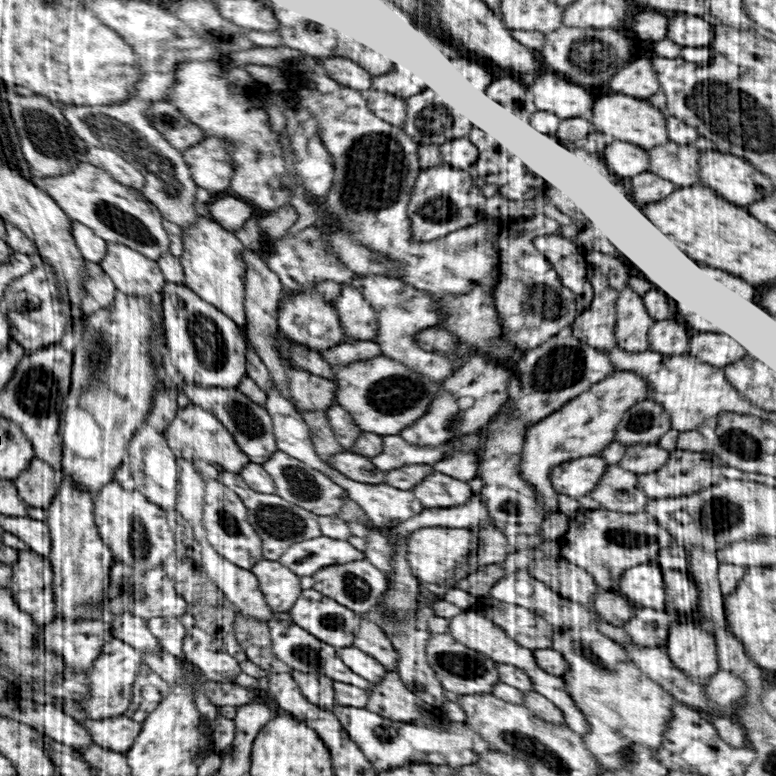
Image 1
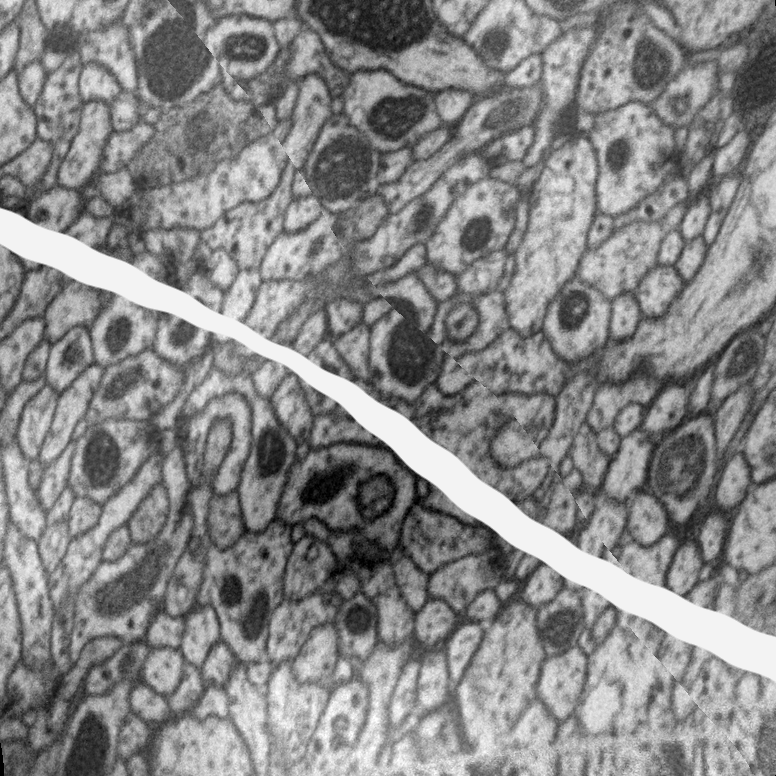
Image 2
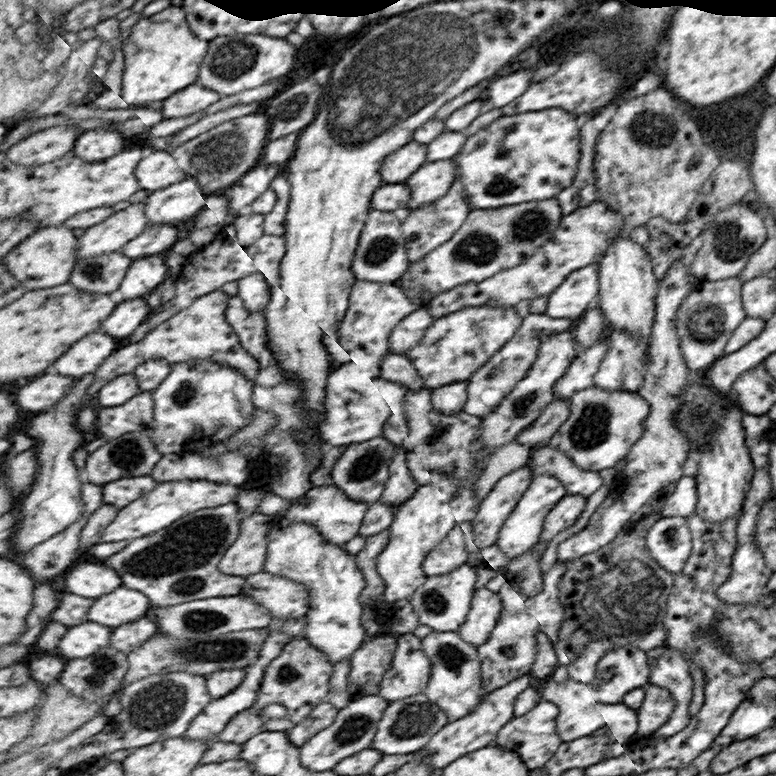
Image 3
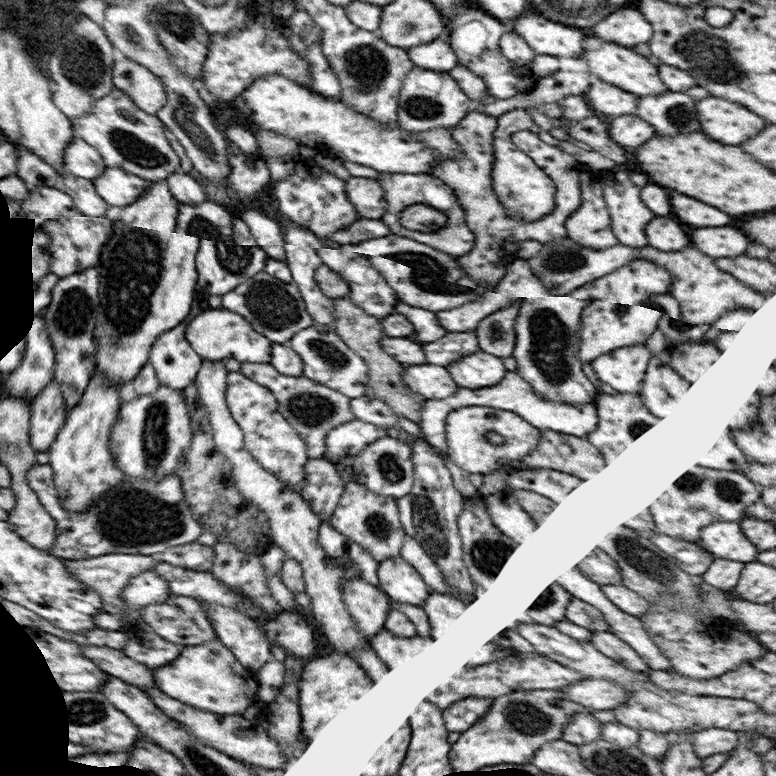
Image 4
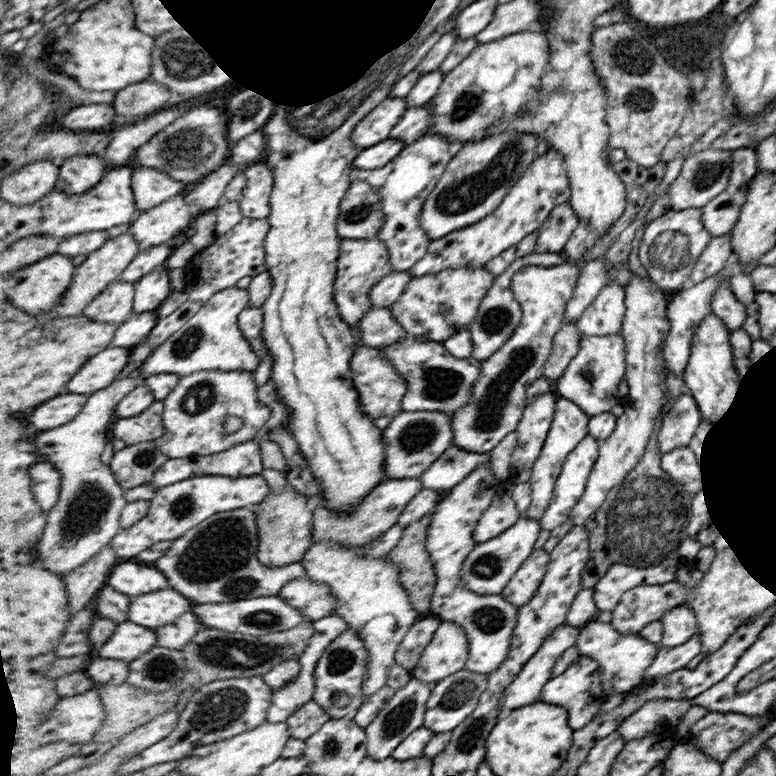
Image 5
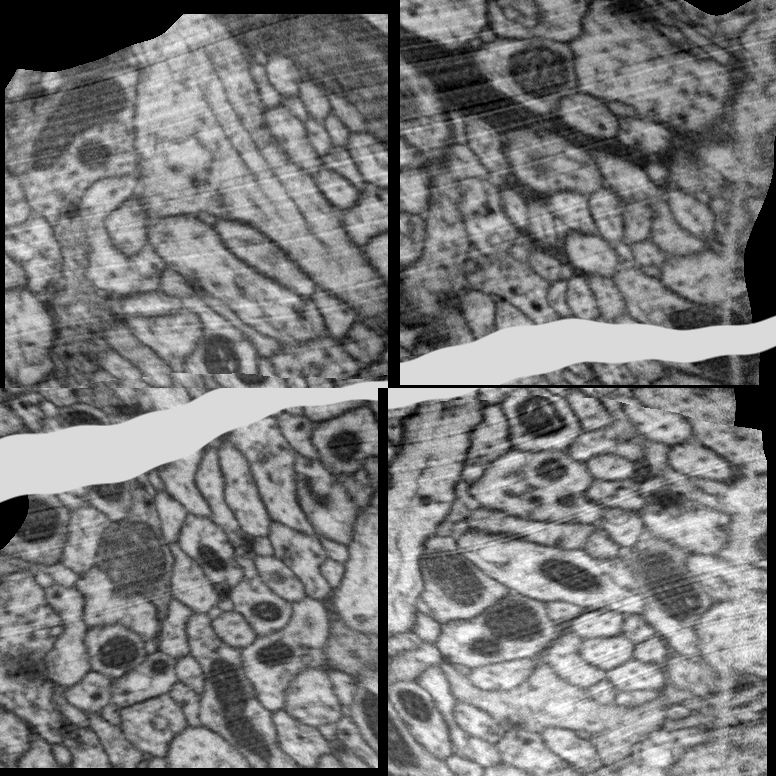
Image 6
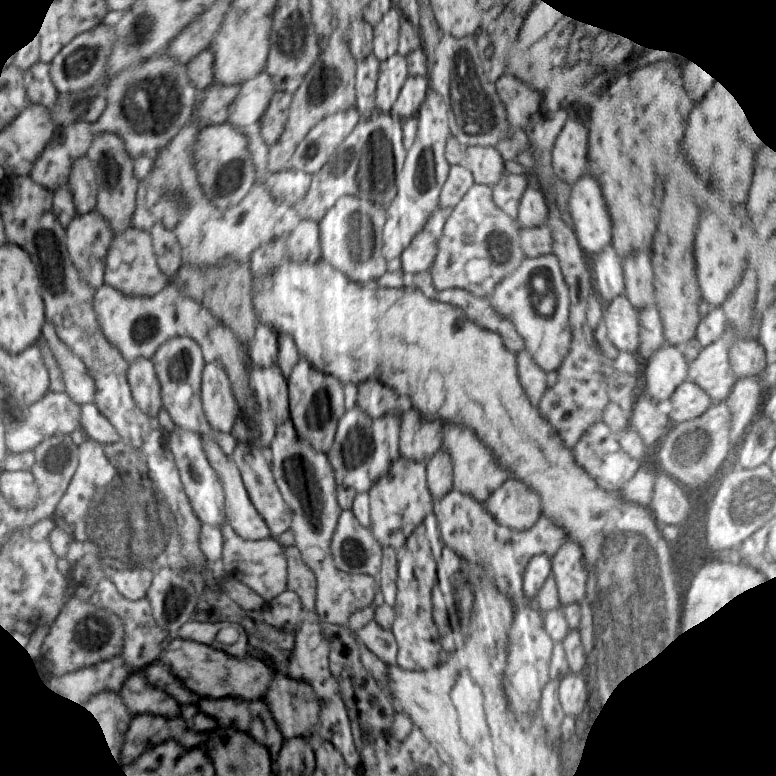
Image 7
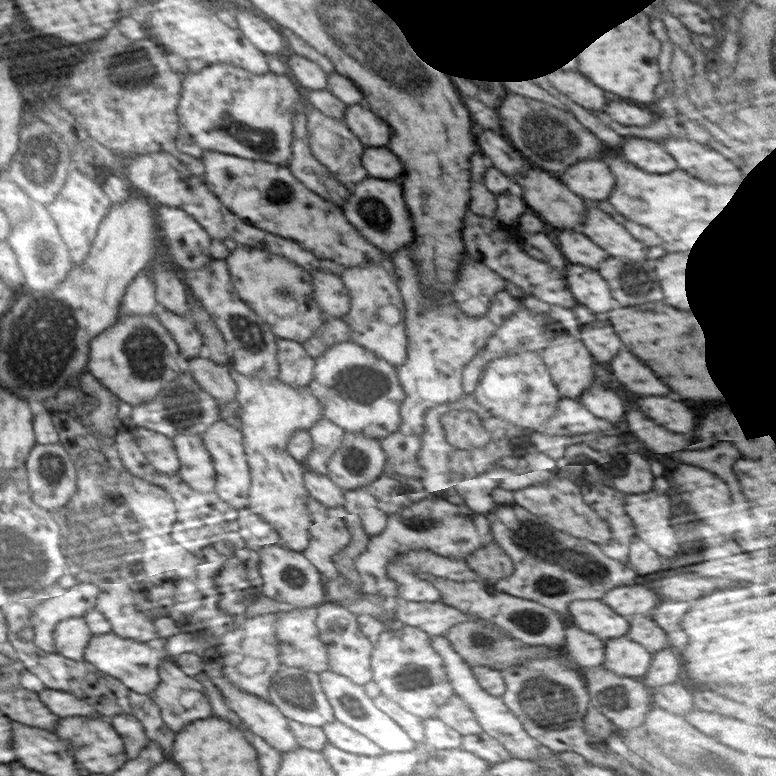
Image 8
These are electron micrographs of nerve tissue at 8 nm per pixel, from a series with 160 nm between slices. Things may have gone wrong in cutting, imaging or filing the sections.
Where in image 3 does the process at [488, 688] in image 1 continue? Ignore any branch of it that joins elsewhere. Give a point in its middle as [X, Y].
[299, 679]

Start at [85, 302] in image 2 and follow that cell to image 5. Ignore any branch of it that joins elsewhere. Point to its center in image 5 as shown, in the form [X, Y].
[490, 626]

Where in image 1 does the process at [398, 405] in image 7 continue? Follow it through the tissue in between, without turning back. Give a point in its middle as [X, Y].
[383, 397]

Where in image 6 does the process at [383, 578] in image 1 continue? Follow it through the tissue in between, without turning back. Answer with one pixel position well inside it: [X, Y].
[268, 613]

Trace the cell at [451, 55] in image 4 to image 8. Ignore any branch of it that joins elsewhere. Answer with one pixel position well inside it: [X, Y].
[381, 163]

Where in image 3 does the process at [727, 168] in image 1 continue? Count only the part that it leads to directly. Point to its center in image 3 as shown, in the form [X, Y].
[46, 259]

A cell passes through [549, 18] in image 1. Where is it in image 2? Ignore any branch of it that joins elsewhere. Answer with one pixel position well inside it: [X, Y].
[728, 419]

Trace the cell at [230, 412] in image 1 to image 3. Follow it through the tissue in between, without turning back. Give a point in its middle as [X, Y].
[544, 459]

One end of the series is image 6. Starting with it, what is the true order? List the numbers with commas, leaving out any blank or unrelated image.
6, 7, 5, 3, 8, 2, 4, 1

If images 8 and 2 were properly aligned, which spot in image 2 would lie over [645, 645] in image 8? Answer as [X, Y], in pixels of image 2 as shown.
[186, 690]

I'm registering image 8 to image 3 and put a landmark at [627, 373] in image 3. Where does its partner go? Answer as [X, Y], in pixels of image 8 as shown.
[118, 310]

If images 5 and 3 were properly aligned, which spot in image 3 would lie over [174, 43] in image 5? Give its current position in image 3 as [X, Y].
[222, 51]

